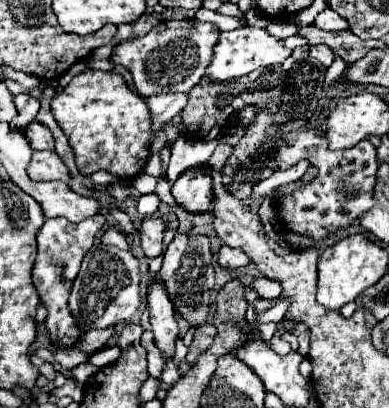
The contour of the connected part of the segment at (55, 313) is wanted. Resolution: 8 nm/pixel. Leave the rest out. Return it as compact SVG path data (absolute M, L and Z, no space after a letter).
M98 213L86 221L80 221L80 223L70 223L64 217L54 217L54 219L46 219L36 235L38 257L36 257L36 263L32 269L32 279L38 289L42 305L48 309L48 317L46 317L44 325L48 329L50 343L54 347L72 347L80 337L80 329L78 329L78 325L74 325L74 319L70 317L70 309L66 307L66 299L70 295L70 287L74 283L74 277L78 275L82 257L92 247L94 237L104 227L104 223L106 223L106 217L102 213Z

